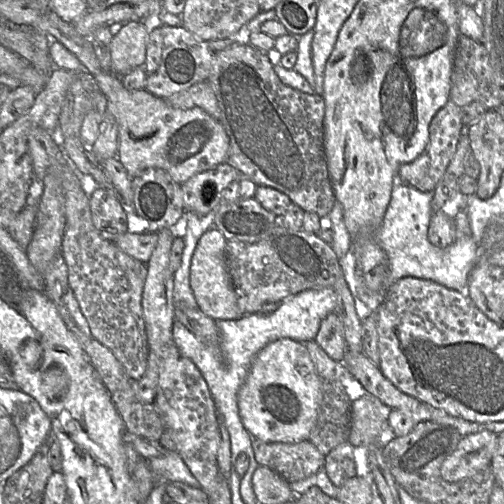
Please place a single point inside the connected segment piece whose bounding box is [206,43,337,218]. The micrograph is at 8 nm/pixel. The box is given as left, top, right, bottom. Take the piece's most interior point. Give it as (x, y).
(276, 133)

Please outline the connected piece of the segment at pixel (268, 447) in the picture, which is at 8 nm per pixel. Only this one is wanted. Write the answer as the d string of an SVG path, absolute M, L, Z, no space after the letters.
M253 438L252 448L260 466L276 471L288 483L316 474L325 464L325 456L309 440L283 443Z

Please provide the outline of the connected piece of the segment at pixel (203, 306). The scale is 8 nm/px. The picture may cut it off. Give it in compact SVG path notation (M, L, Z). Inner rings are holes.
M216 227L208 229L199 239L190 268L190 284L199 309L208 317L217 320L234 320L242 316L237 297L227 269L227 239Z

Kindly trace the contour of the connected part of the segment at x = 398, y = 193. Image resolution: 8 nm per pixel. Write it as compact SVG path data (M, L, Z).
M397 182L392 189L391 198L381 225L374 238L388 259L386 290L369 290L356 267L354 289L358 297L371 309L377 310L385 300L387 290L399 279L413 277L434 281L447 288L466 291L471 270L478 262L478 248L472 236L457 235L455 241L445 247L434 246L428 238L434 191L420 191L413 186Z

